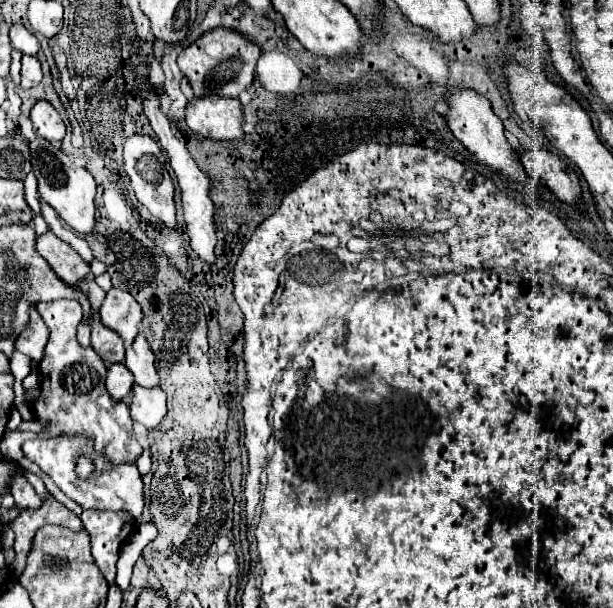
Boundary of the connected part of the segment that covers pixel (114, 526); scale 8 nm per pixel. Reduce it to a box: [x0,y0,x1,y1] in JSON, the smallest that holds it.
[44,474,134,584]

